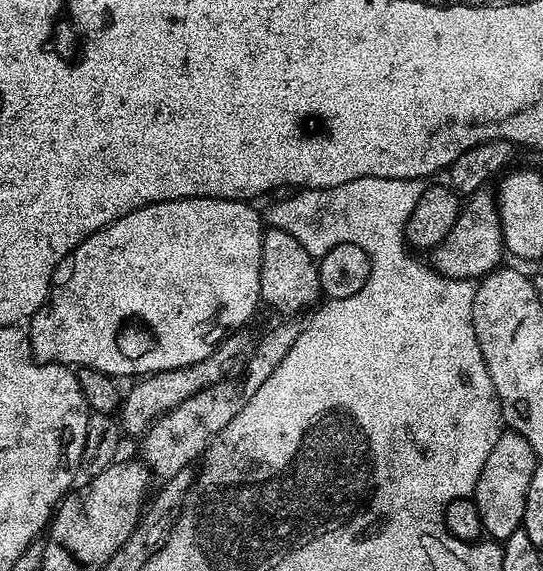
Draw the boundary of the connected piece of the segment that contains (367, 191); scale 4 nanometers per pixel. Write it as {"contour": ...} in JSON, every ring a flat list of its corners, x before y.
{"contour":[[357,178,342,186,329,188,306,188,290,193,284,202,272,203,264,213,264,221,272,228,285,230,305,250,309,256,320,258,339,245,357,245,368,254,372,264,379,260,414,260,405,242,407,219,415,210,415,205,429,187,426,179,399,178]]}

